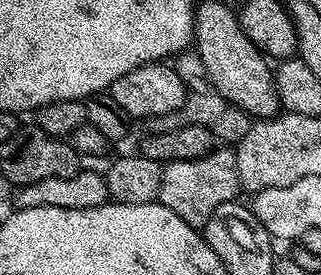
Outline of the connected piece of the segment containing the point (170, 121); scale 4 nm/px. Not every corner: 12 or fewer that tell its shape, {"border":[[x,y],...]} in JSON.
{"border":[[198,50],[174,60],[187,100],[173,113],[142,120],[156,135],[201,125],[237,145],[252,116],[209,81]]}

